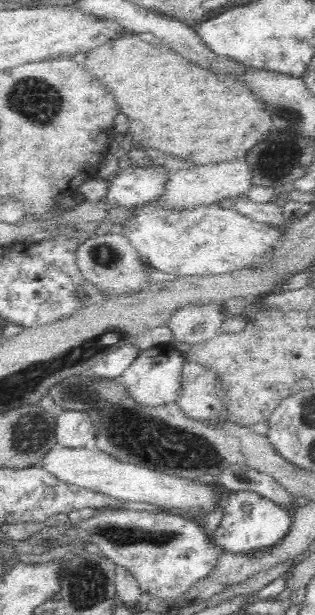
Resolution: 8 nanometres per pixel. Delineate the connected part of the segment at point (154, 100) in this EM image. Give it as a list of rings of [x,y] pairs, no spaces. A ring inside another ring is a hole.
[[[136,33],[121,35],[91,50],[86,64],[92,72],[96,72],[96,76],[100,76],[100,80],[104,80],[104,84],[112,84],[112,90],[120,100],[120,110],[130,118],[130,132],[134,134],[134,140],[144,140],[148,148],[160,148],[176,158],[184,156],[196,165],[242,158],[277,128],[268,106],[252,92],[248,82],[240,80],[236,74],[224,74],[224,71],[195,64],[164,42],[144,40]]]

